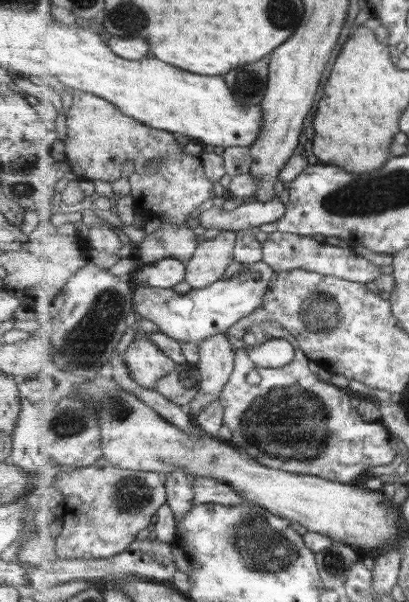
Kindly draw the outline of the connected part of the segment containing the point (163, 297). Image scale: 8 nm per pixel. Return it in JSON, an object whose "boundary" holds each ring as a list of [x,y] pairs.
{"boundary":[[[268,262],[251,263],[233,278],[224,278],[209,288],[194,288],[187,294],[177,290],[135,284],[136,311],[159,326],[159,329],[173,335],[181,344],[195,342],[202,344],[217,334],[227,334],[246,317],[263,309],[267,292],[278,271]]]}

